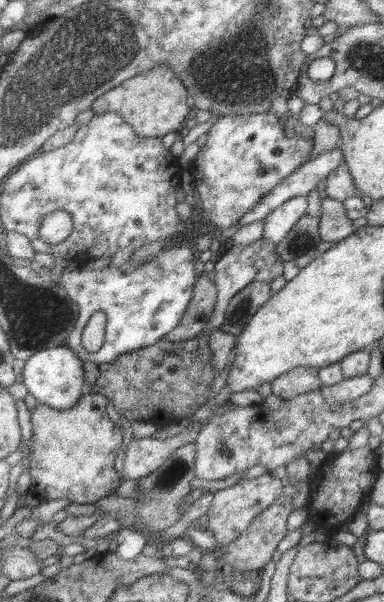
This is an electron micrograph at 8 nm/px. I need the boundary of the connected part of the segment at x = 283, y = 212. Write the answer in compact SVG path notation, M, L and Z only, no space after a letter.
M305 196L289 198L265 216L262 238L276 246L277 242L291 230L291 226L304 215L307 199Z

